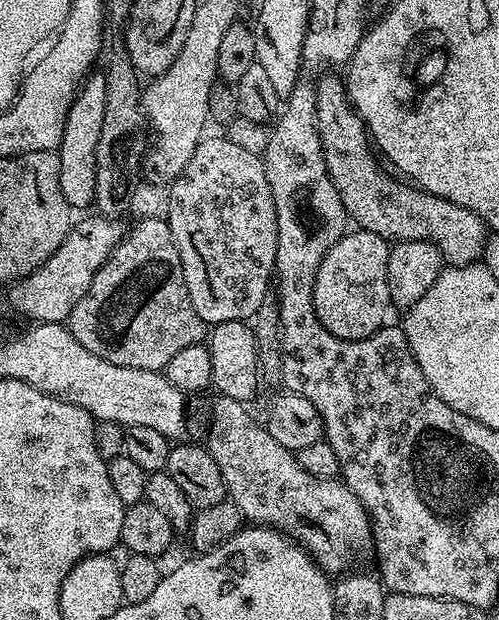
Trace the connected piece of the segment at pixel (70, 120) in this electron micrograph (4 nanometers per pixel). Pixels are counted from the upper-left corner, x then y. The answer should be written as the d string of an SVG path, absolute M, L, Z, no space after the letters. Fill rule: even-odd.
M93 72L82 81L78 91L73 95L73 103L69 105L67 120L63 128L63 140L56 151L59 160L59 188L63 188L63 200L74 211L81 210L84 206L92 207L96 196L96 149L99 146L99 136L103 129L104 108L107 105L107 84L104 73Z

